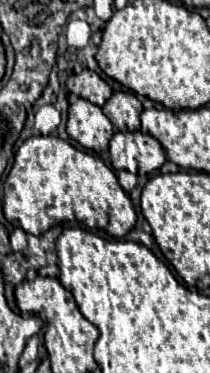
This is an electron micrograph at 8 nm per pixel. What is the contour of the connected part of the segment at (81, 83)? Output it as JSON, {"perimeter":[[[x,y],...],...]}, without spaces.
{"perimeter":[[[82,69],[80,73],[76,75],[70,75],[68,81],[66,81],[66,87],[70,93],[78,95],[78,97],[84,97],[88,99],[90,103],[94,105],[104,105],[106,99],[112,95],[112,89],[110,85],[94,71],[90,69]]]}

